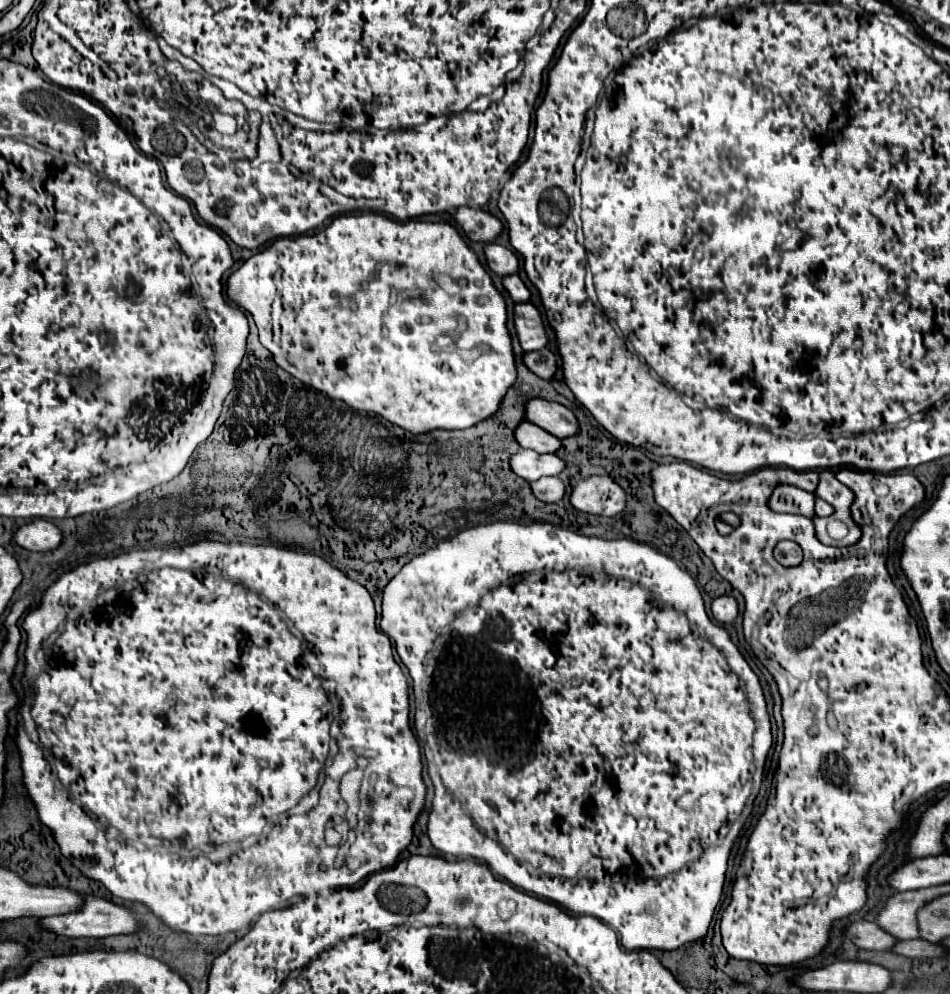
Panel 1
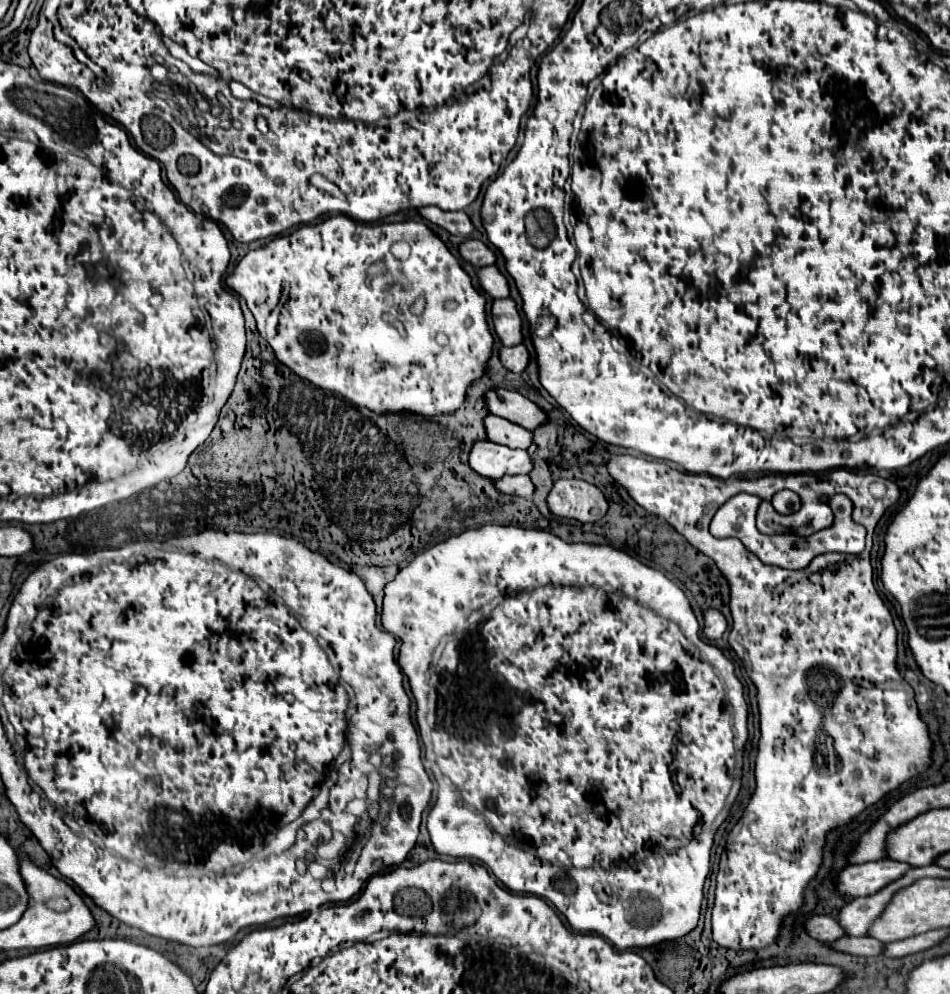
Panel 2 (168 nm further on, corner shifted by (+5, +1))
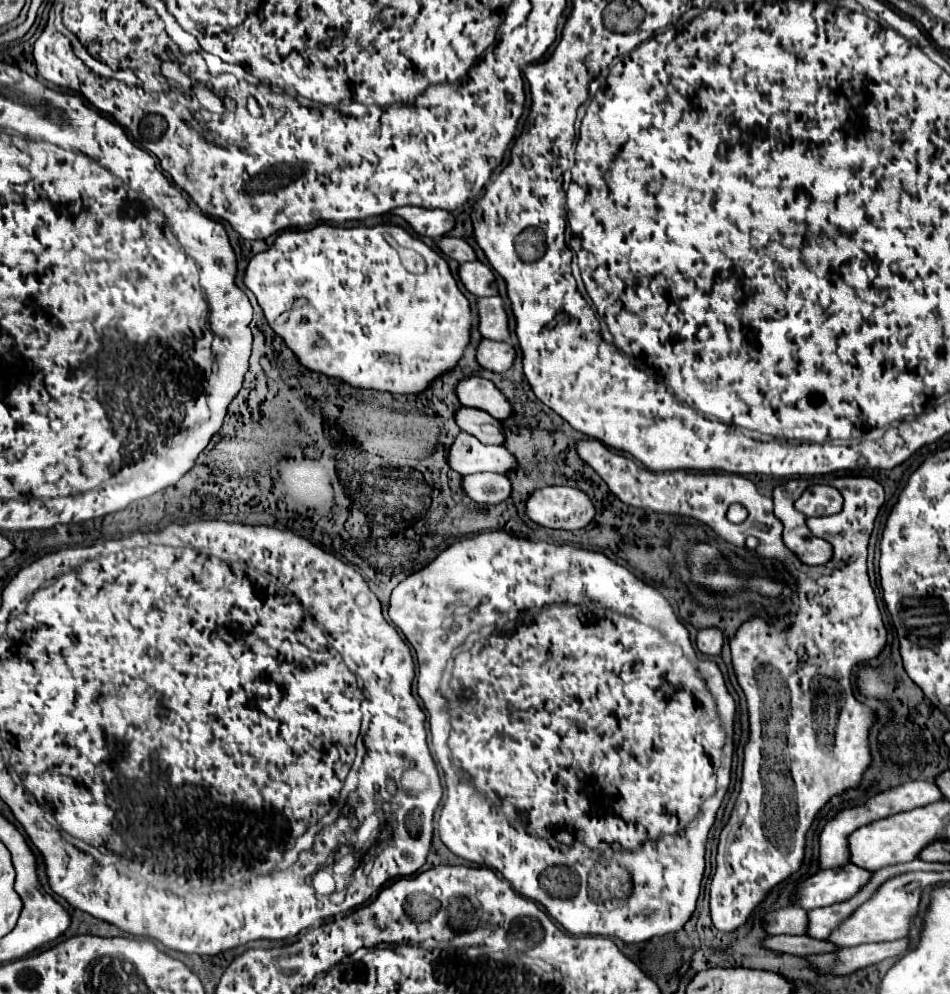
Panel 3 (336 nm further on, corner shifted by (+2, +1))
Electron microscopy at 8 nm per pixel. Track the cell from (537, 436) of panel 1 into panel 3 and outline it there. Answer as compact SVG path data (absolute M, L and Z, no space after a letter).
M462 406L454 412L454 420L462 432L476 436L484 444L502 444L504 442L504 432L502 432L500 420L492 418L490 414L478 410L478 408Z

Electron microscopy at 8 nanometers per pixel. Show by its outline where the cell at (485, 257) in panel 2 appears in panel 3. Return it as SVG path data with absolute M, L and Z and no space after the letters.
M444 236L444 238L440 238L440 240L436 242L436 246L438 246L438 250L440 250L444 256L448 256L448 258L460 262L460 264L462 264L462 262L476 260L476 254L474 254L472 246L470 246L466 240L462 240L462 238Z

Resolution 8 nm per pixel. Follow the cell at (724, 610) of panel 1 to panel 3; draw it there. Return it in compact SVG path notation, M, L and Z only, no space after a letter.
M704 628L696 636L696 650L702 656L718 656L722 650L722 632L718 628Z

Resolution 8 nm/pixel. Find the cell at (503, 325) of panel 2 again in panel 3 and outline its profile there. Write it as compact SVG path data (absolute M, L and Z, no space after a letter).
M500 296L478 298L478 332L482 338L502 342L508 338L508 320Z

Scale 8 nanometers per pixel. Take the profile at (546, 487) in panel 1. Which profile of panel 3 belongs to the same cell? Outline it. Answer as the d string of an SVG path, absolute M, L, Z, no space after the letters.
M468 474L462 478L462 492L478 504L498 504L510 496L510 480L504 474Z

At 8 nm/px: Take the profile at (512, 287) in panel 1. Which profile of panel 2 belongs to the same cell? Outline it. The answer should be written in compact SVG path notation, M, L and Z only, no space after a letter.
M485 266L479 270L479 282L493 298L509 298L509 282L497 266Z

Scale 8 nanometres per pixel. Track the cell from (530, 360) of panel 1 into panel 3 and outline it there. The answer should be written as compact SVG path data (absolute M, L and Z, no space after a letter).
M480 340L476 348L476 362L490 372L504 374L514 362L514 348L510 346L510 342Z

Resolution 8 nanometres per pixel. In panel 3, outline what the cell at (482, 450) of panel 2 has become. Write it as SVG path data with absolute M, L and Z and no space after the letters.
M460 432L448 448L448 466L462 476L476 472L506 474L516 466L516 458L504 446L486 446L478 438Z

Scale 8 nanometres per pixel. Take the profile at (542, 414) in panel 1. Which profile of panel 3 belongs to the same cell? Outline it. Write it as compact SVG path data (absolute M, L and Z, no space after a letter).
M468 376L458 380L458 384L454 386L454 394L458 396L462 406L484 410L498 420L508 418L512 412L512 406L500 394L500 390L490 380L484 380L480 376Z

